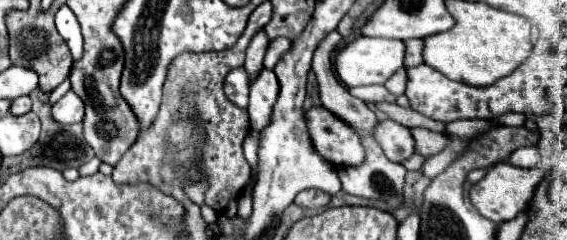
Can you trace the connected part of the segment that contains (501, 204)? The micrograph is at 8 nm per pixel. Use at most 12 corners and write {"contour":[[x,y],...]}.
{"contour":[[495,163],[469,199],[503,223],[527,209],[543,171]]}

